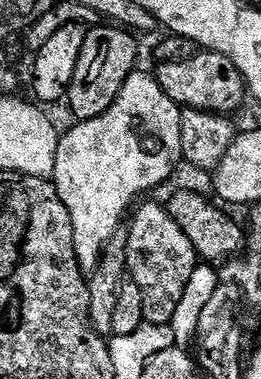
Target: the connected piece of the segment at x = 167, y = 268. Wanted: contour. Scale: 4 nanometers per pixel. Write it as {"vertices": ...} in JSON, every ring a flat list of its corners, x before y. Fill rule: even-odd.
{"vertices":[[145,205,137,214,134,212,133,225,128,226,129,242,127,243,127,273,139,287,139,295,143,295,143,315,150,325,173,325,173,316,179,307,179,299,183,299,183,291,187,287,187,279,197,270,199,258,191,239,183,235,183,227,171,219,168,208,161,205]]}

